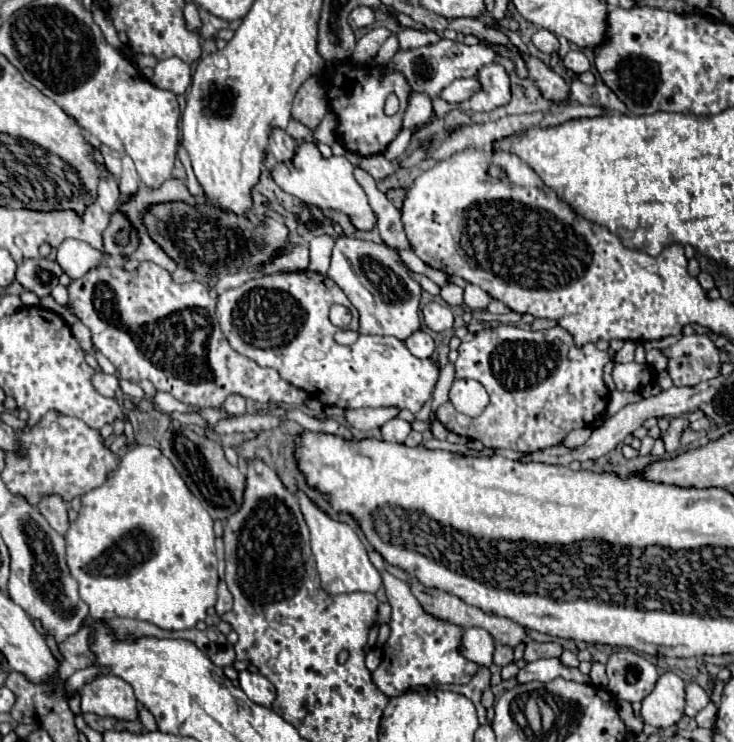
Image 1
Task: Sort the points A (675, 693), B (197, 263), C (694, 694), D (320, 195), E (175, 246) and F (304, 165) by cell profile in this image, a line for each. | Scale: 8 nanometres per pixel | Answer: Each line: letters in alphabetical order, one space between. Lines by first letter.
A
B E
C
D F

